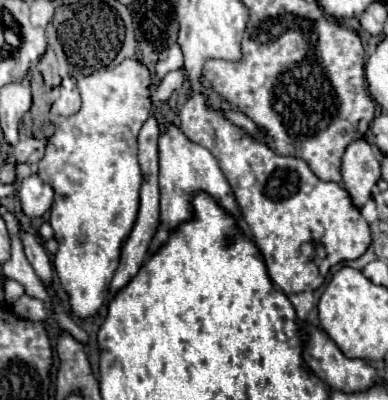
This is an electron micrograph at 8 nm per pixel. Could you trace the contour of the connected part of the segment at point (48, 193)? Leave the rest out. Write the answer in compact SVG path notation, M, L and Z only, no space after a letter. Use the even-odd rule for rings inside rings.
M32 174L22 180L20 190L18 190L18 198L22 202L24 214L30 218L38 218L50 210L52 200L54 200L54 190L50 184L44 184L38 178L38 174Z

